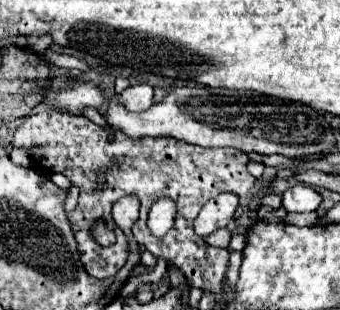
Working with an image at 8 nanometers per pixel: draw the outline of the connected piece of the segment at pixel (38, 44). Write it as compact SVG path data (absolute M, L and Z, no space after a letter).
M42 35L42 37L28 37L28 47L34 49L34 51L44 51L48 49L52 43L52 37L50 35Z

